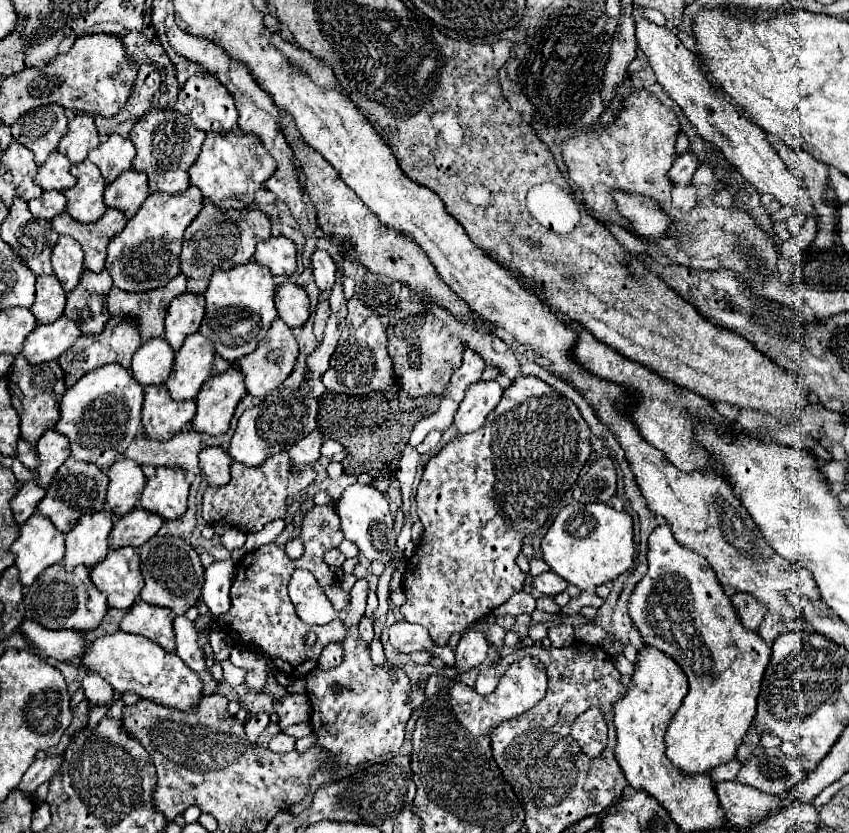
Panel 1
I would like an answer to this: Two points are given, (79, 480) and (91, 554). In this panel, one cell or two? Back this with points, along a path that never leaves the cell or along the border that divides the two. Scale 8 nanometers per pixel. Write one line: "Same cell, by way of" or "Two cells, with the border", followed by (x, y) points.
Two cells, with the border (65, 535), (74, 528), (84, 514), (94, 514), (94, 512), (99, 512), (106, 508)

